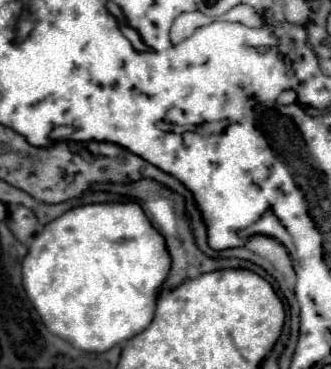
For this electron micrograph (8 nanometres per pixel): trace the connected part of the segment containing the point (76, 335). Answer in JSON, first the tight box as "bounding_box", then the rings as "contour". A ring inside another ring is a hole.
{"bounding_box":[23,203,171,353],"contour":[[[95,203],[75,207],[33,237],[23,261],[23,285],[45,327],[73,347],[103,353],[141,333],[155,313],[157,289],[169,273],[171,259],[163,237],[151,227],[137,203]]]}

